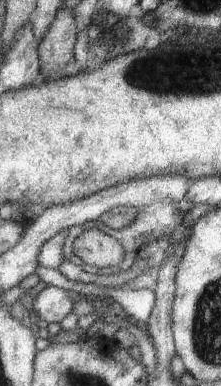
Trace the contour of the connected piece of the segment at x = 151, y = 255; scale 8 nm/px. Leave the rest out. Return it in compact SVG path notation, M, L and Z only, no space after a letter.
M157 200L153 204L148 203L146 205L140 206L138 210L138 215L136 219L124 227L124 229L115 230L111 227L106 227L108 225L100 225L98 229L108 234L110 237L114 237L116 241L120 241L120 245L124 248L124 259L122 263L118 263L117 266L113 266L106 269L95 269L89 264L84 263L74 252L70 251L70 247L66 247L66 261L74 263L74 265L80 265L81 269L88 271L88 273L102 274L102 275L112 275L112 273L120 273L120 271L126 271L138 261L148 261L146 263L145 269L152 270L157 268L162 260L166 257L166 252L168 247L170 247L170 238L172 237L174 230L178 227L183 220L183 214L178 213L177 202L170 200Z

